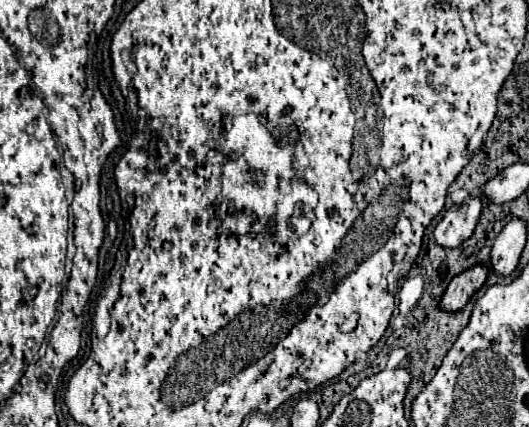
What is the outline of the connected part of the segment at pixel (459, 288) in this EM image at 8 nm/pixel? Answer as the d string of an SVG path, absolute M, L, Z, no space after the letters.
M474 265L466 271L462 271L460 275L456 275L450 285L446 287L446 291L440 297L438 309L446 311L446 313L458 313L466 307L466 303L470 301L470 297L484 285L488 277L488 267L486 265Z

